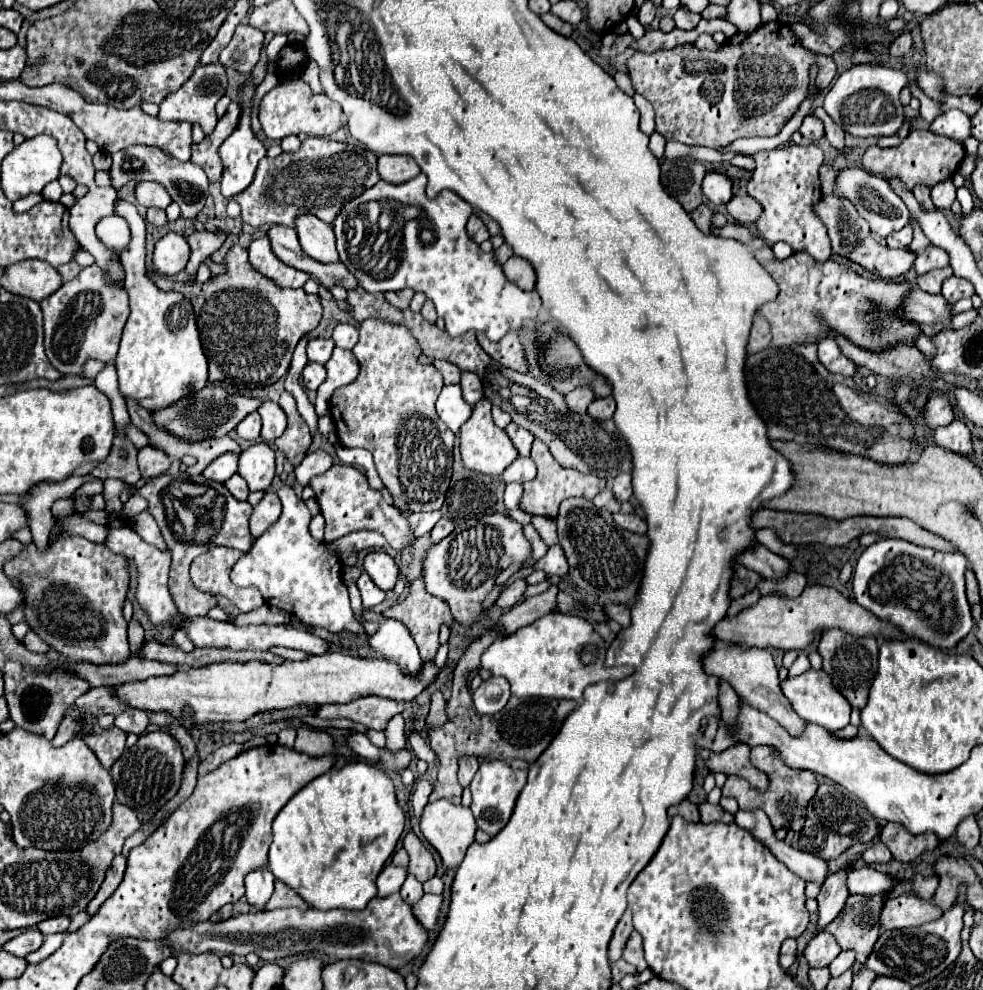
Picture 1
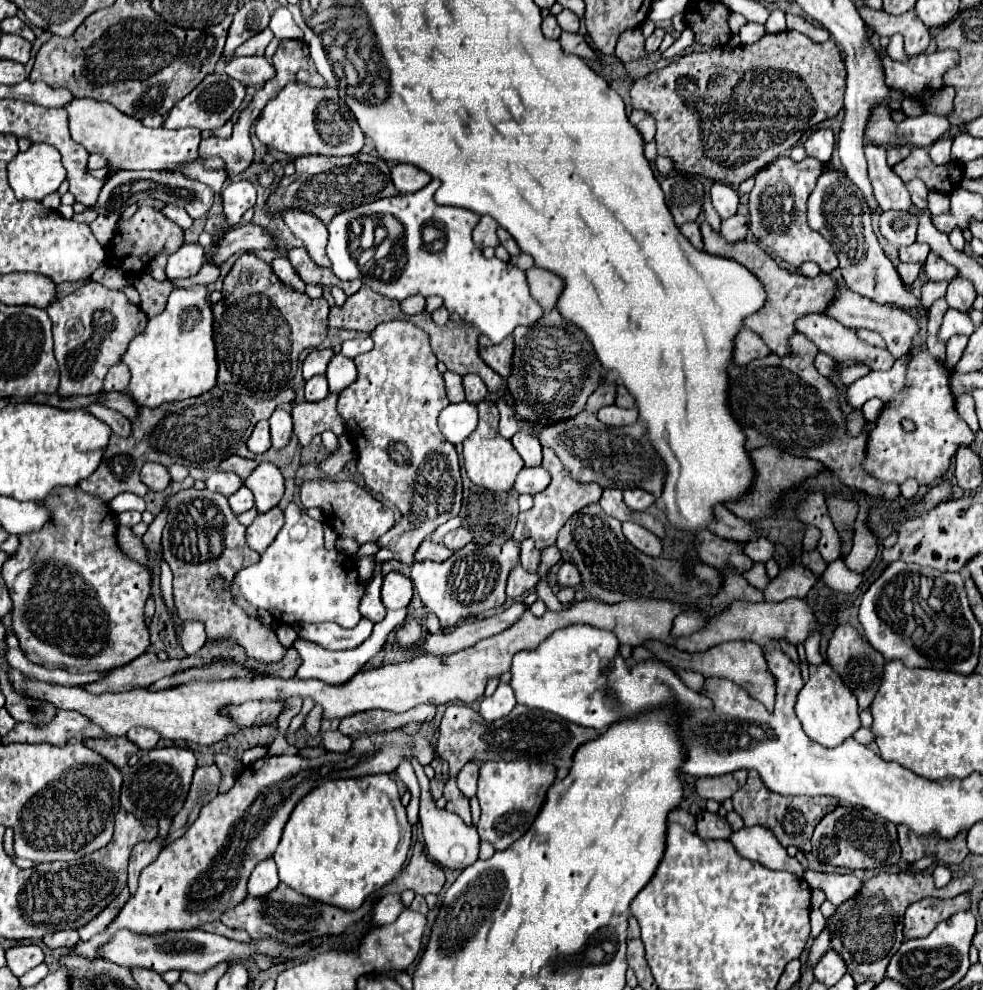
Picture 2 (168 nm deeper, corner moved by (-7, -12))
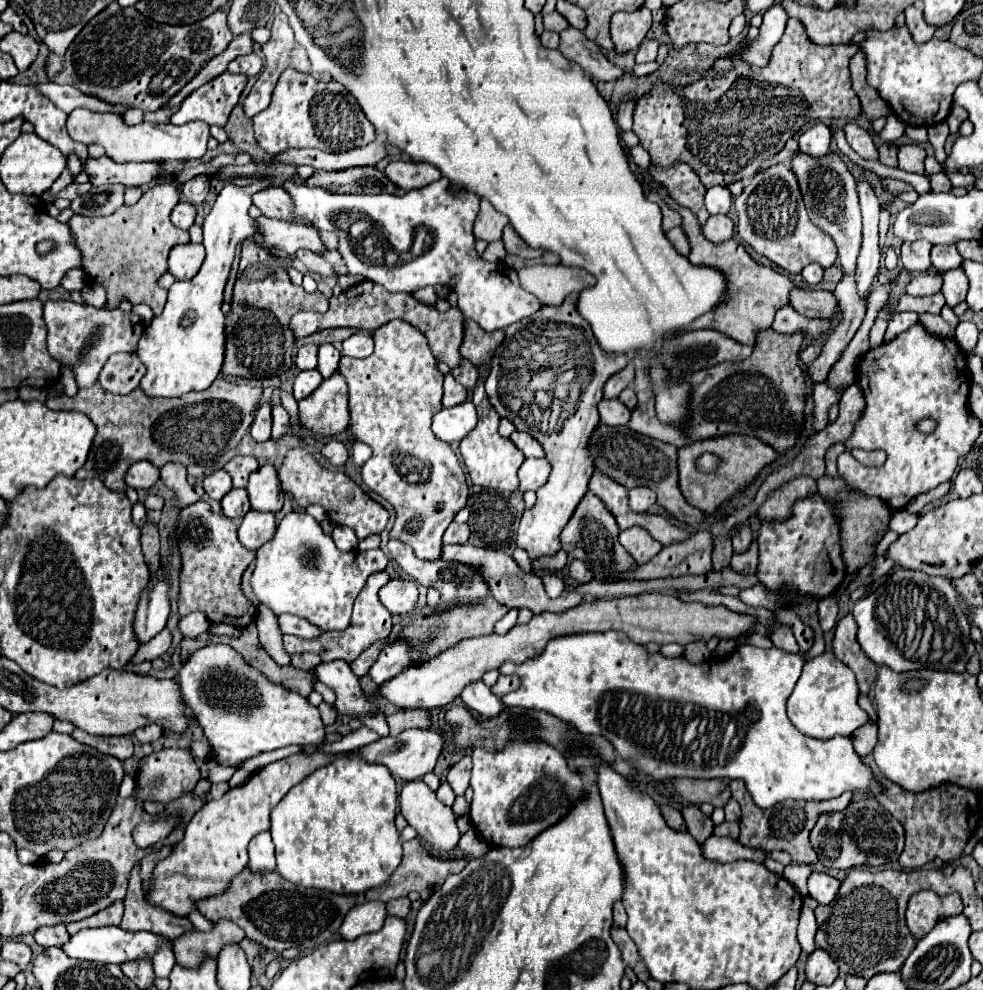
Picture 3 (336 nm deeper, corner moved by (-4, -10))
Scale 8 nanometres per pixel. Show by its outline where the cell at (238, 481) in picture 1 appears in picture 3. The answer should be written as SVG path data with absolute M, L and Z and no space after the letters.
M232 488L224 498L222 498L222 512L228 518L244 518L246 512L250 510L248 502L248 492L246 488Z

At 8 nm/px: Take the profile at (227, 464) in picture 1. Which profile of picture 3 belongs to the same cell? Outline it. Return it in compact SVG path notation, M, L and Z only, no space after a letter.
M222 468L216 470L214 474L210 474L208 478L204 478L204 490L212 500L222 500L230 492L230 488L232 488L232 484L230 484L228 472Z

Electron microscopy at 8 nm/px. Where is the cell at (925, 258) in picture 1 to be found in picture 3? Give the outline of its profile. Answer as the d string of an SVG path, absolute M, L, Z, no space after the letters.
M948 244L948 246L934 246L932 248L932 266L938 272L946 272L952 268L958 268L962 264L962 256L956 250L956 244Z

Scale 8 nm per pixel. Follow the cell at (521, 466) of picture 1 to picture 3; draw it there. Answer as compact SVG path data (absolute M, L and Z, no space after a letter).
M546 458L540 460L526 460L520 466L518 478L520 478L520 490L538 490L540 486L544 486L544 482L548 480L550 474L550 464Z

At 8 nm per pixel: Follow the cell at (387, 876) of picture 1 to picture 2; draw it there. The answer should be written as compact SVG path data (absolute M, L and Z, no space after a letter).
M385 894L373 910L371 920L375 920L375 924L383 926L383 924L391 924L399 918L399 914L405 910L407 906L401 902L401 894Z

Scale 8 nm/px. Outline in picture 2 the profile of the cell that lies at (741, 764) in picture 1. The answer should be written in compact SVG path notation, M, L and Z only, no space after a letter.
M735 770L731 774L715 776L715 778L697 778L697 794L701 798L711 798L723 802L731 798L747 780L747 770Z

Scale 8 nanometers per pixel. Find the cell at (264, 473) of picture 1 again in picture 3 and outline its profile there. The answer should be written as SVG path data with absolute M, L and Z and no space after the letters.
M266 464L266 466L260 466L258 470L254 470L250 474L248 496L250 496L252 510L258 510L258 512L274 512L274 514L278 510L282 510L284 492L280 488L278 474L276 474L276 468L274 466Z

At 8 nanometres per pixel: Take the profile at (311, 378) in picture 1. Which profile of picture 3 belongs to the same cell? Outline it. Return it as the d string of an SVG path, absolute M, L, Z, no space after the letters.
M306 370L306 372L300 372L294 380L294 398L296 400L302 400L306 396L310 396L322 382L322 376L318 370Z

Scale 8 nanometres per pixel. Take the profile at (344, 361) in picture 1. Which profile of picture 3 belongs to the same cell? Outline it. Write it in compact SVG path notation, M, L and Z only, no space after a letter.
M332 344L318 346L318 366L316 366L316 370L322 374L322 378L332 376L338 370L338 362L340 362L340 352Z

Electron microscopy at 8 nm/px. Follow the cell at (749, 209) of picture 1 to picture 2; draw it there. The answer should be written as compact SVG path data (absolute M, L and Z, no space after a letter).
M735 214L735 216L731 216L731 218L727 218L727 220L721 222L721 236L723 236L725 240L729 240L729 242L745 240L747 230L749 230L747 218L741 216L741 214Z

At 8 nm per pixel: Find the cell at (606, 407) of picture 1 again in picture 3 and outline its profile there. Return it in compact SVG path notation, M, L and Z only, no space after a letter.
M602 398L598 402L598 414L606 426L624 426L630 420L630 410L618 398Z

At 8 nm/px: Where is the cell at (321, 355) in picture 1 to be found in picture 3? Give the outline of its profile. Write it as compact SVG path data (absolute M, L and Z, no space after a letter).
M304 344L304 346L300 346L300 350L296 354L296 366L300 370L312 370L312 368L316 368L316 352L318 352L316 344Z

